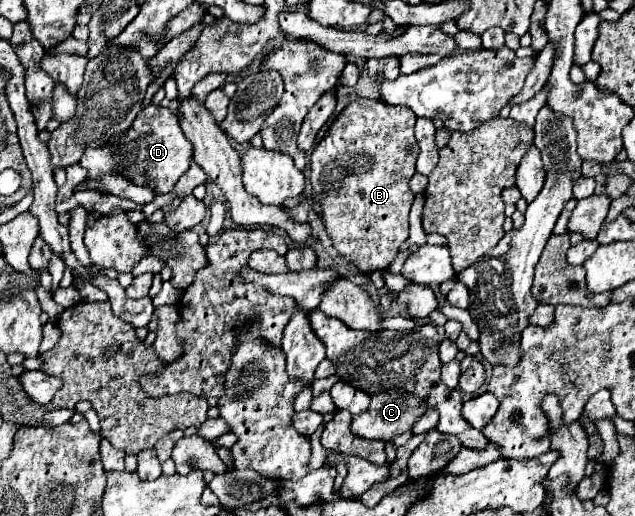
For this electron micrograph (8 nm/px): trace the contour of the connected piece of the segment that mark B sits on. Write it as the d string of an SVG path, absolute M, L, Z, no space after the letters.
M357 98L355 102L351 102L339 116L337 120L329 126L327 134L321 138L321 142L315 146L315 150L311 152L311 186L313 186L313 198L319 200L321 208L323 208L323 224L325 230L333 242L333 248L353 266L357 266L361 272L371 272L371 270L383 270L391 264L391 260L397 256L399 246L407 240L409 236L409 210L411 204L415 200L413 192L409 190L409 180L415 174L415 162L417 162L417 154L419 154L419 146L415 142L415 120L417 116L407 108L407 106L387 106L379 100L369 100L369 98Z

